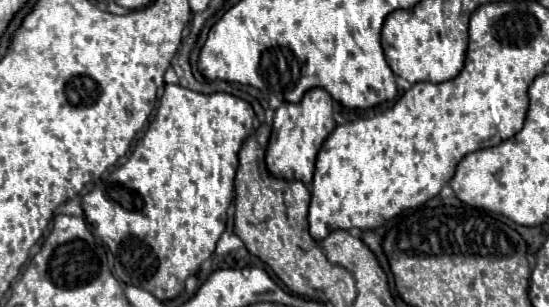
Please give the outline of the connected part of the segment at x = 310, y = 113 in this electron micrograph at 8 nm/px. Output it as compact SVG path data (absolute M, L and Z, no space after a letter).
M322 88L308 90L298 104L284 102L274 112L272 122L272 134L266 148L266 166L272 176L284 178L284 180L300 180L306 186L312 184L314 174L314 162L316 154L322 148L322 142L326 136L336 128L336 122L332 118L332 98Z

